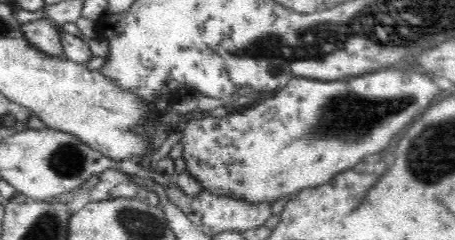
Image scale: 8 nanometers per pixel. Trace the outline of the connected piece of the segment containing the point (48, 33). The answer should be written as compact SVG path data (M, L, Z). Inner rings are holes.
M49 19L35 20L27 22L22 26L23 39L30 44L31 48L51 55L53 57L62 56L62 36L60 32L69 32L68 27L58 26Z

